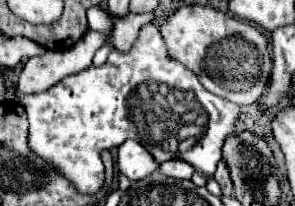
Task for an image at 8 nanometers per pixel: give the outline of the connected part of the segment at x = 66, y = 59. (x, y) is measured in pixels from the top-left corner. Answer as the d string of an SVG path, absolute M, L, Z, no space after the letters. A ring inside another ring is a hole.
M88 30L70 50L60 50L60 52L46 52L44 56L36 56L30 58L20 74L20 80L16 84L16 98L26 96L26 94L38 94L44 92L48 88L52 88L56 82L60 82L64 76L70 74L78 74L82 70L86 70L92 62L92 56L98 48L102 48L108 40L112 38L112 30L110 32L96 32L96 30Z

